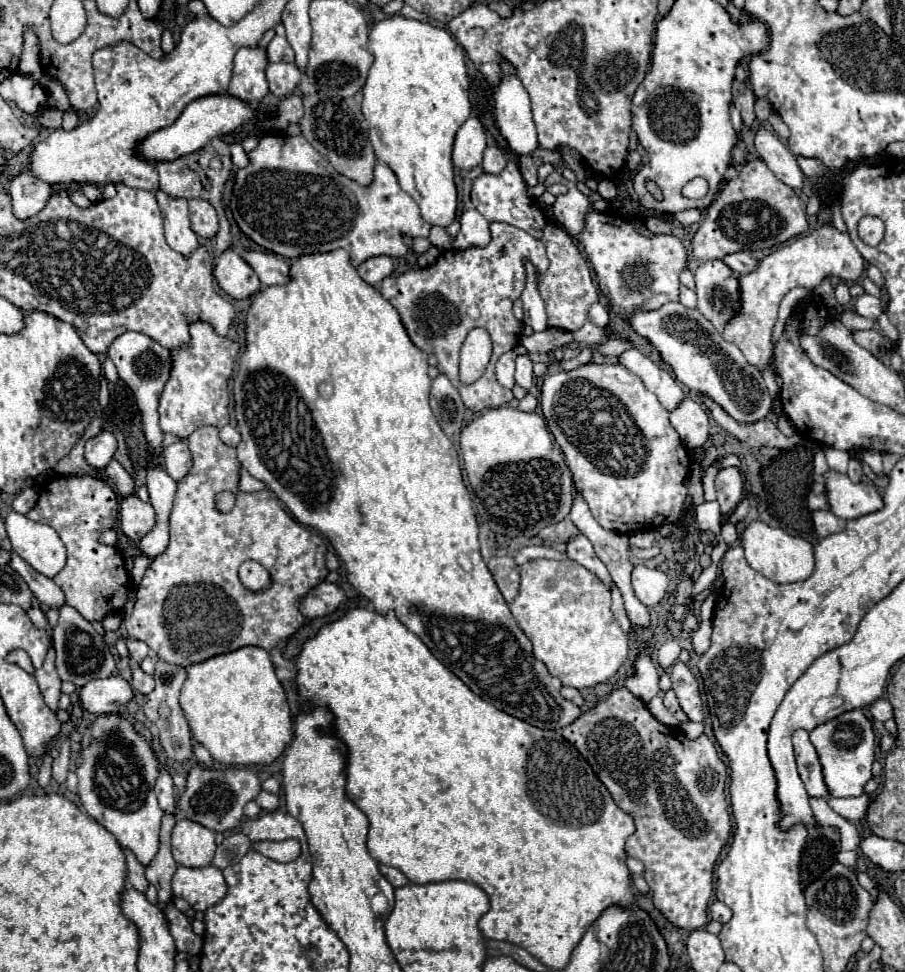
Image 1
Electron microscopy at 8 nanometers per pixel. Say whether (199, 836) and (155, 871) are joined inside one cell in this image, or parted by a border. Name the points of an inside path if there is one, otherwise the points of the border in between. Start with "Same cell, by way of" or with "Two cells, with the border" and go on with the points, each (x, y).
Two cells, with the border (176, 821), (175, 826), (172, 830), (170, 842), (172, 845), (173, 859), (175, 859), (178, 865)

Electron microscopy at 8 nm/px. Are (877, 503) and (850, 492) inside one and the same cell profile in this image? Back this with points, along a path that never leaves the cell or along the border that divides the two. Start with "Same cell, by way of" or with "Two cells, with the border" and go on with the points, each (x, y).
Same cell, by way of (864, 498)

